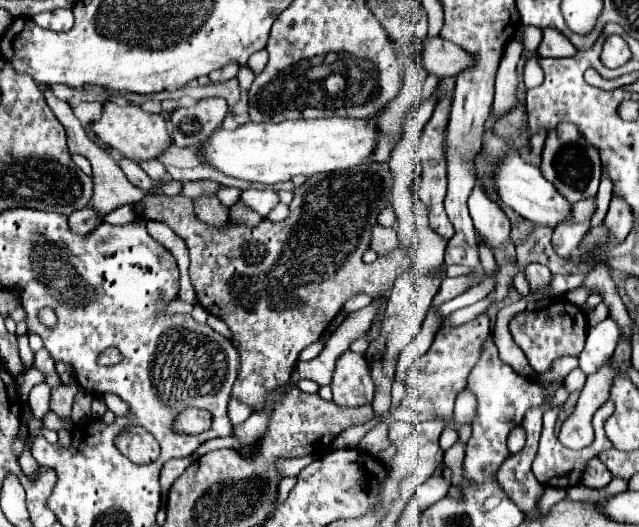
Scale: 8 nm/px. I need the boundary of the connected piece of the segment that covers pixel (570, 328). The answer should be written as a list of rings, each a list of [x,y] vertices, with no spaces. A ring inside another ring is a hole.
[[[559,301],[553,303],[551,307],[543,307],[537,311],[517,313],[509,323],[509,331],[513,335],[513,341],[523,349],[529,365],[537,373],[543,373],[551,367],[555,359],[565,355],[579,355],[583,351],[587,335],[587,319],[577,305],[569,301]]]

